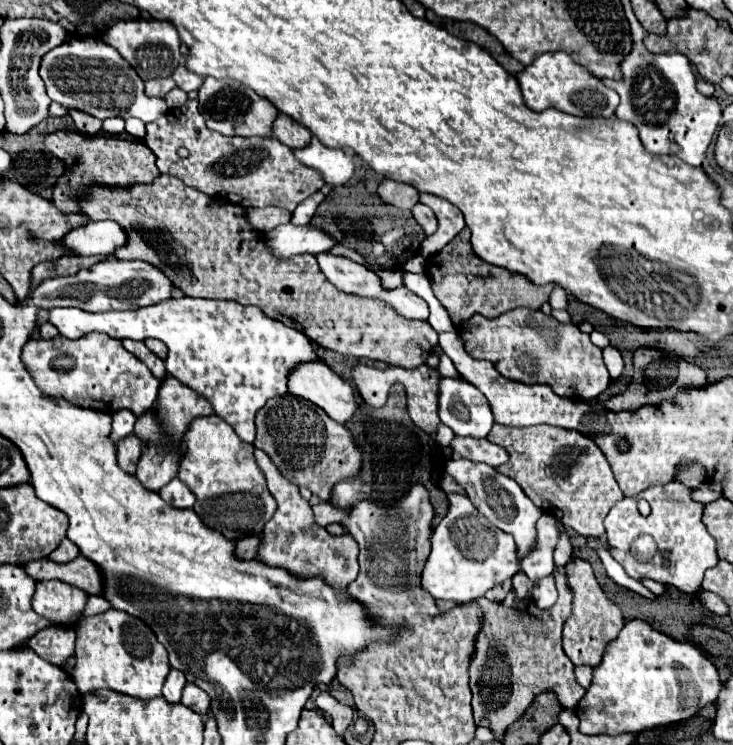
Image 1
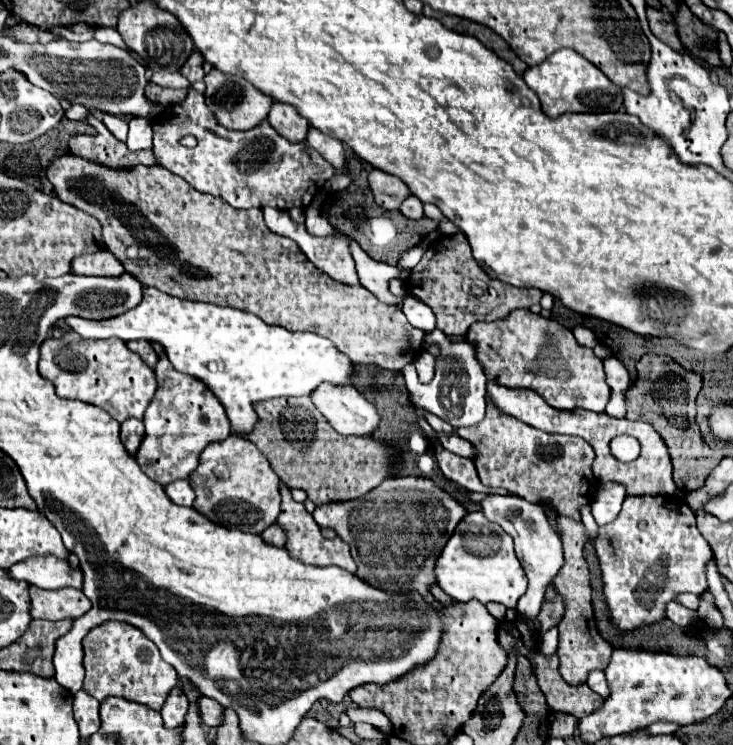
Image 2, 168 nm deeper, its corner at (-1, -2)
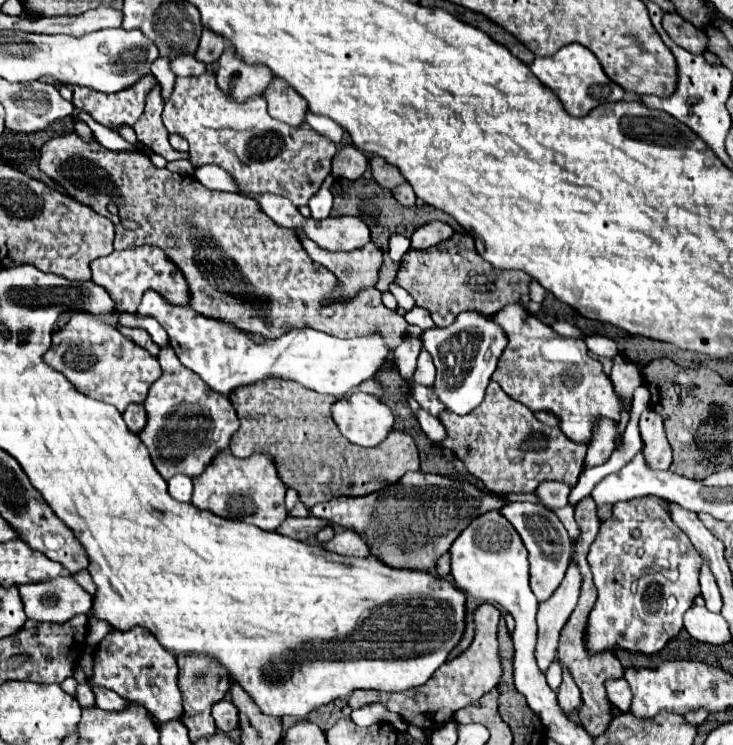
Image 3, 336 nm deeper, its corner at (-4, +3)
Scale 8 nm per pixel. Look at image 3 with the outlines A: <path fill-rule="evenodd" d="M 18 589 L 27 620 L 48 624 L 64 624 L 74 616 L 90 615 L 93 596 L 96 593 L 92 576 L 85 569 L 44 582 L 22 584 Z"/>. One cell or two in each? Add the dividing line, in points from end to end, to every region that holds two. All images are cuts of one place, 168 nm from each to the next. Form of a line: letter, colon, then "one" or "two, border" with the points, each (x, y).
A: two, border (71, 574), (84, 589), (93, 595)

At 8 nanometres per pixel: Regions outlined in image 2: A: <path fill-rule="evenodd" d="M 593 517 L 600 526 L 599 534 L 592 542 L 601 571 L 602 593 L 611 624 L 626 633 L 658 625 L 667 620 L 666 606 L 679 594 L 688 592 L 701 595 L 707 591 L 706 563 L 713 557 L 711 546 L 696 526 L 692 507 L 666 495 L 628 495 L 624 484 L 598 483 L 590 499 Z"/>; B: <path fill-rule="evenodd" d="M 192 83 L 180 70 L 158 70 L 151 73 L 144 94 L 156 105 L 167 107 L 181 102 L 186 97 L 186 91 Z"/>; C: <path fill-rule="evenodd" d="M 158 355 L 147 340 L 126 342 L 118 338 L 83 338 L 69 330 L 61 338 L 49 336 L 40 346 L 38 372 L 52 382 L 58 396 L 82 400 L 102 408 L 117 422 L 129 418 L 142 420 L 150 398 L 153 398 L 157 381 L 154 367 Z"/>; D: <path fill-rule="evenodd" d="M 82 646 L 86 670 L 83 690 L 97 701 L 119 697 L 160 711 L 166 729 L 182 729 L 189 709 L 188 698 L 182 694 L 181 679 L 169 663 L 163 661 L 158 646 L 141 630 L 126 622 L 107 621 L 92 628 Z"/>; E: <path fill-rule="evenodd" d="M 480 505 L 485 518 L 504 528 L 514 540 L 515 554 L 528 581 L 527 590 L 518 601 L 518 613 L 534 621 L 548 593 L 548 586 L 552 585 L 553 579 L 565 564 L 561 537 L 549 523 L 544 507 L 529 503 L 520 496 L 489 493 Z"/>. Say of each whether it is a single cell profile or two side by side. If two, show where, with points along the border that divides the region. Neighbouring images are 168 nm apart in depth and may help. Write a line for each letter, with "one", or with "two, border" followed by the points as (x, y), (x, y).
A: two, border (628, 495), (622, 502), (616, 516), (600, 527)
B: two, border (149, 80), (155, 81), (159, 85), (184, 88), (186, 90)
C: two, border (126, 343), (131, 350), (153, 368)
D: two, border (179, 685), (168, 694), (160, 711)
E: one

